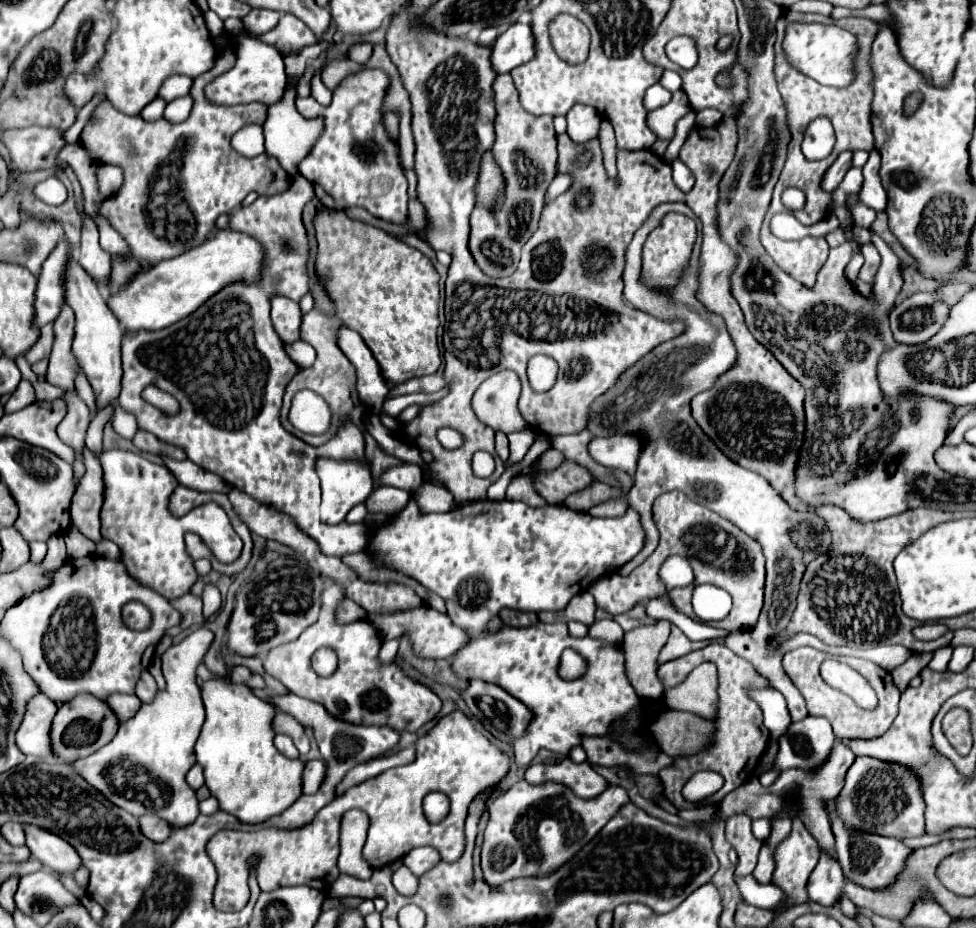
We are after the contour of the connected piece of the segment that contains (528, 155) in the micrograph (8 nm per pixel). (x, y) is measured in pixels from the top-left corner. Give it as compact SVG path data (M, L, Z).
M508 73L498 75L496 81L492 83L492 89L494 89L494 103L496 103L494 157L506 177L508 193L502 209L492 213L492 217L470 217L470 251L476 265L486 275L506 277L516 271L522 245L538 229L536 223L540 221L544 193L554 179L556 141L554 141L554 123L552 123L554 117L532 117L532 113L524 111L518 101L518 91Z

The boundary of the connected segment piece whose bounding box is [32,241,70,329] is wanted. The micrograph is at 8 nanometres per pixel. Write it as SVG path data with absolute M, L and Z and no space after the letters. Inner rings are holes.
M60 241L42 265L36 285L36 301L34 301L36 317L32 321L36 329L44 327L46 323L52 323L60 313L60 305L64 303L62 273L68 257L70 257L70 247L66 241Z

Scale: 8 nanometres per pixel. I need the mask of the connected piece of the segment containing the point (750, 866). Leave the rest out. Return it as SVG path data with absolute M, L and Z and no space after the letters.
M736 813L726 819L726 839L732 843L732 847L738 853L738 865L736 865L736 877L746 877L752 875L756 861L758 861L758 851L762 847L762 841L758 841L752 835L752 819L748 815Z

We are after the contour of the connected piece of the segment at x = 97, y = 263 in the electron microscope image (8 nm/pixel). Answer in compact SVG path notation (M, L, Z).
M90 215L82 219L82 239L78 263L98 281L104 295L108 295L108 275L110 275L110 253L102 251L98 245L98 227Z

